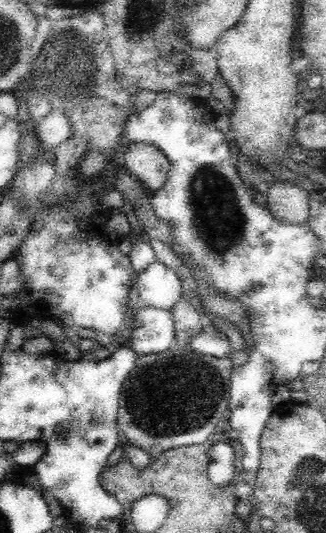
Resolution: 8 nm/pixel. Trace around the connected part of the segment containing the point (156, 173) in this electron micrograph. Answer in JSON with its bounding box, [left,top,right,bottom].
[124,143,171,193]

